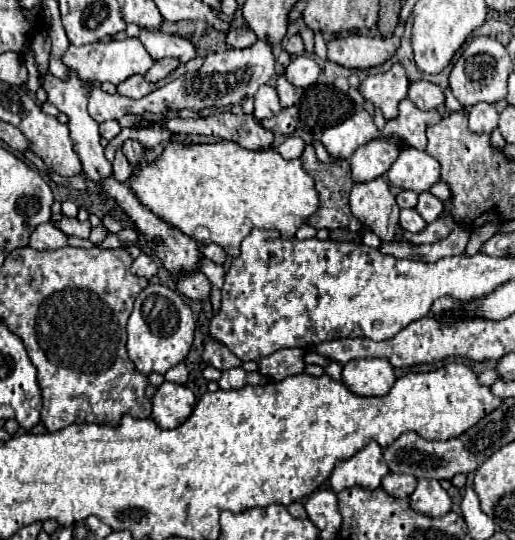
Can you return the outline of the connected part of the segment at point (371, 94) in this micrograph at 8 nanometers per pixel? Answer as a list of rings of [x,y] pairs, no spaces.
[[[394,65],[386,73],[368,75],[360,83],[358,91],[364,99],[372,101],[384,113],[384,119],[394,119],[398,115],[398,103],[408,95],[408,85],[410,81],[404,67]]]

